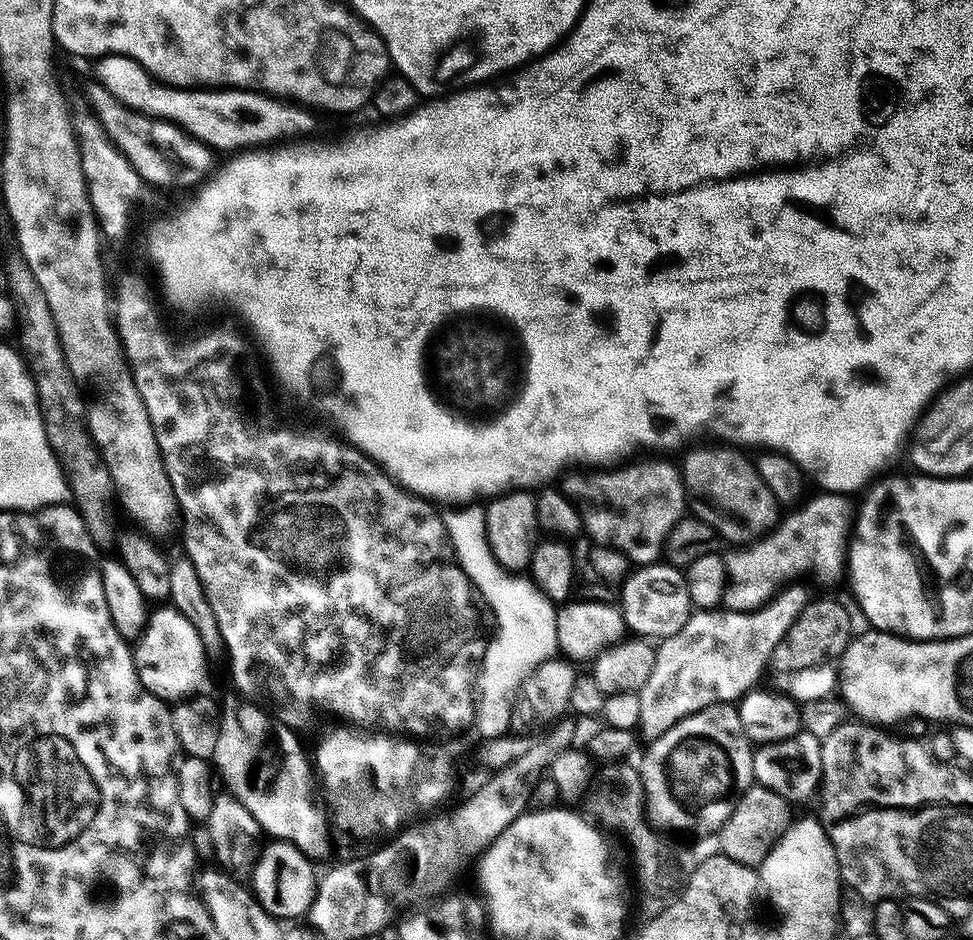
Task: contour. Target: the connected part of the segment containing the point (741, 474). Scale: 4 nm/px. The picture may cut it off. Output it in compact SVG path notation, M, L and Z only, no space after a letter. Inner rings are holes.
M704 446L693 447L687 453L689 456L685 458L684 464L682 463L684 494L691 515L706 522L706 526L713 528L721 541L729 540L732 543L729 545L732 546L747 546L755 543L761 537L767 536L776 528L782 516L782 509L776 503L774 494L770 494L770 486L766 486L766 482L762 482L762 474L758 474L755 463L751 459L747 460L743 456L743 454L745 455L743 451L732 446L700 447Z

